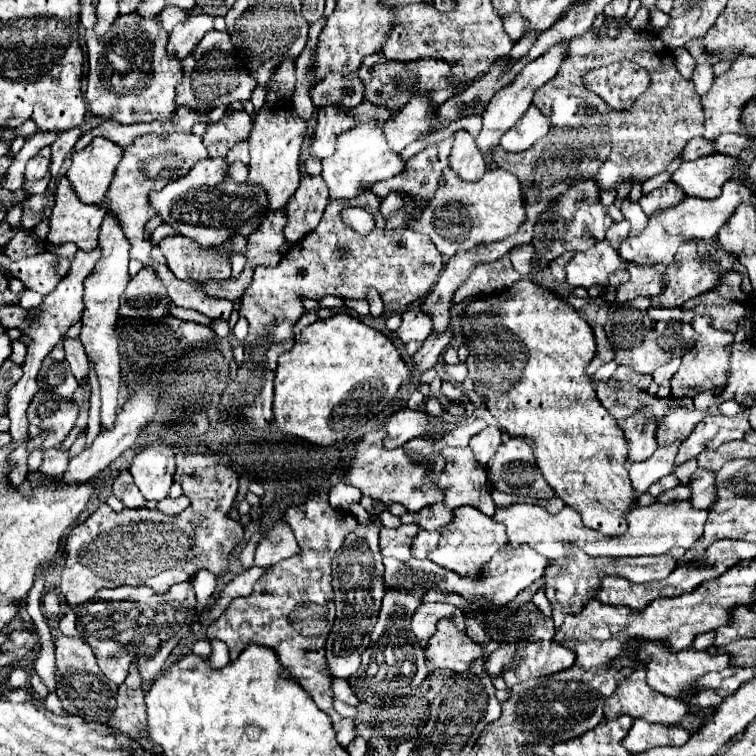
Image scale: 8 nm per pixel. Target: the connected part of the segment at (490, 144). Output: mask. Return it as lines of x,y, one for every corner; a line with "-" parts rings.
564,42
558,44
558,46
554,46
554,48
550,48
546,54
542,54
542,56
536,58
534,62
526,64
524,70
522,70
508,86
500,88
500,90
490,98
486,110
482,112
482,130
480,130
480,134
476,136
476,146
478,146
480,150
490,150
490,148
494,148
494,146
500,142
500,138
526,114
526,110
528,110
530,104
532,104
534,92
536,92
544,82
548,82
550,78
556,76
558,68
560,68
560,64
562,64
562,60
564,60
564,56
566,56
566,52
568,52
568,44
564,44

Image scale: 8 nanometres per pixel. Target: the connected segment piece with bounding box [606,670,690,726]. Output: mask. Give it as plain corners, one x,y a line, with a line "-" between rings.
640,670
622,680
618,692
606,702
606,720
614,722
622,714
664,726
678,726
690,710
682,700
670,700
670,696
654,692
646,684
646,672

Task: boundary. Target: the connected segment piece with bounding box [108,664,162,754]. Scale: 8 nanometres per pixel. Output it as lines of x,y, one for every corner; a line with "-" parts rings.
136,664
130,666
126,680
118,688
116,700
118,700
118,708
114,710
114,716
110,718
108,726
130,736
134,742
138,742
148,752
156,752
156,754
162,752
158,746
152,744
146,732
144,690
142,690
142,680
140,680

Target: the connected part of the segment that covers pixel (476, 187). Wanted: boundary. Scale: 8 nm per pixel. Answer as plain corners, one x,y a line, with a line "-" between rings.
448,168
444,172
444,186
438,188
434,200
426,204
424,222
416,222
416,228
434,240
442,256
452,258
456,252
508,238
516,234
524,222
526,200
516,176
496,168
488,170
478,182
464,182

